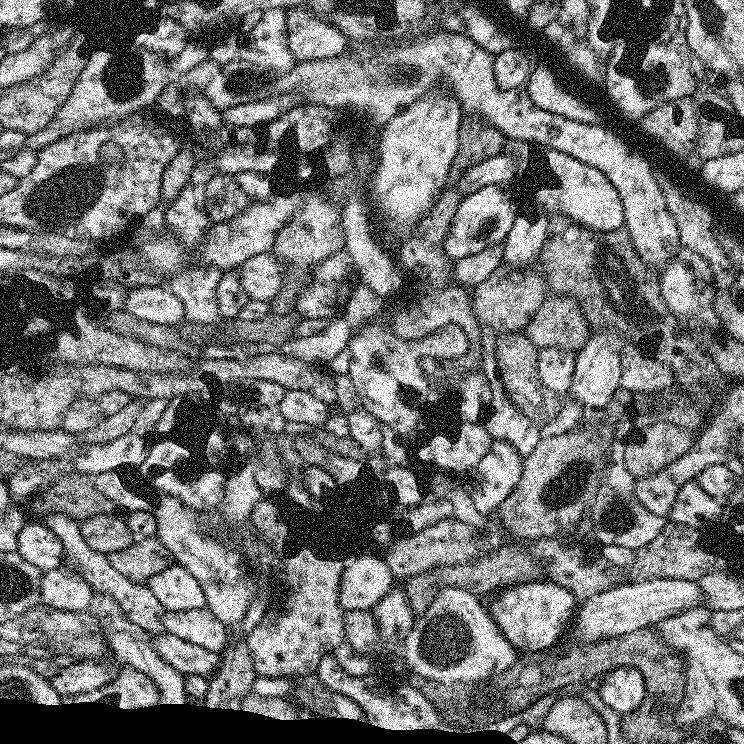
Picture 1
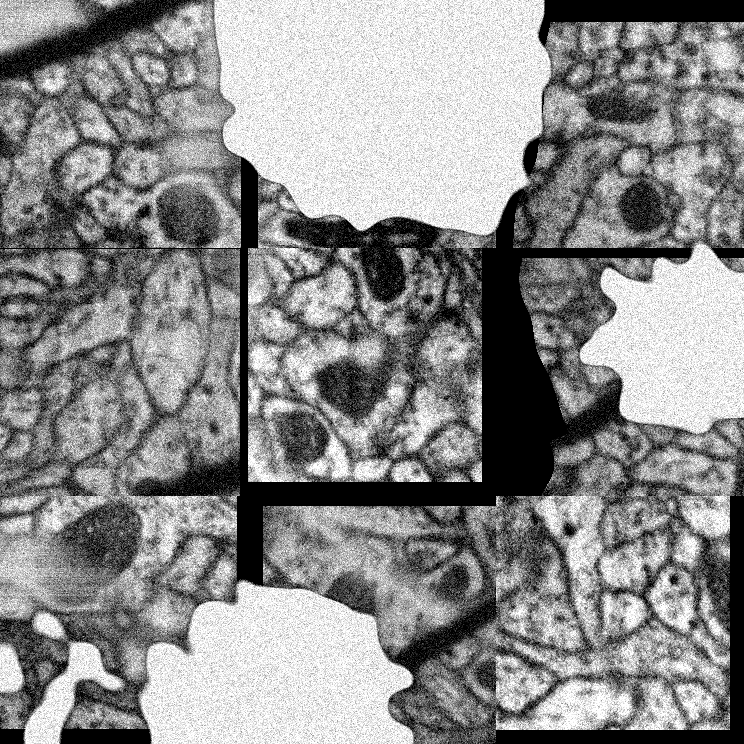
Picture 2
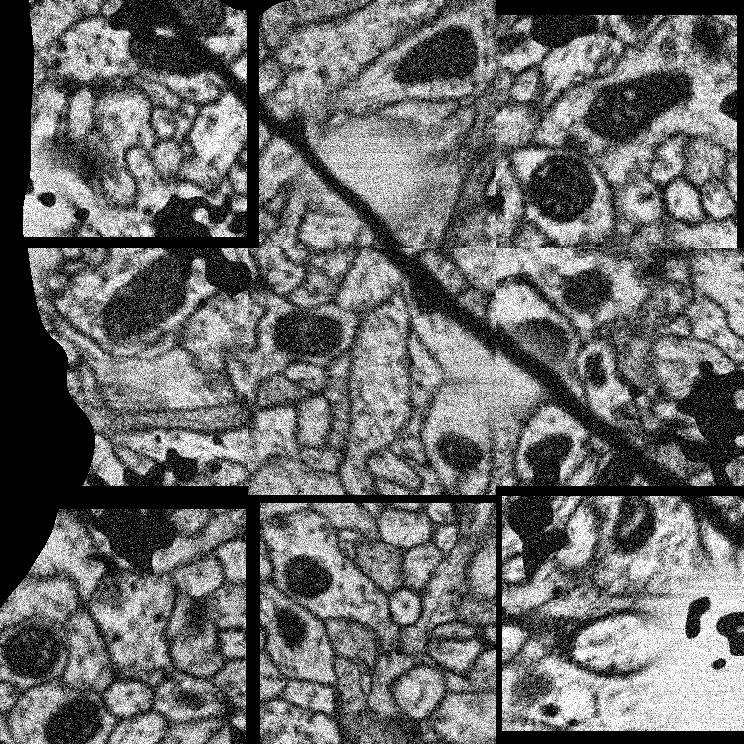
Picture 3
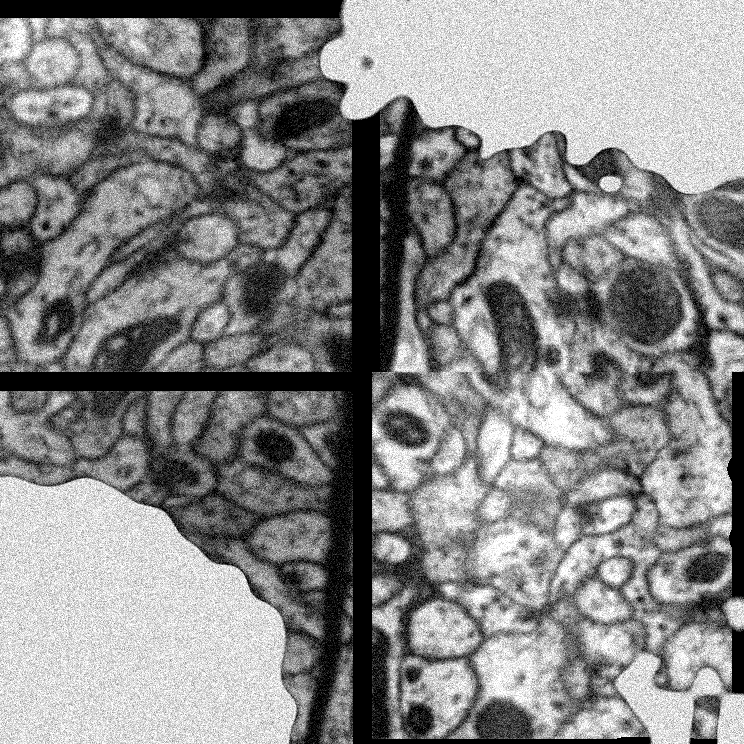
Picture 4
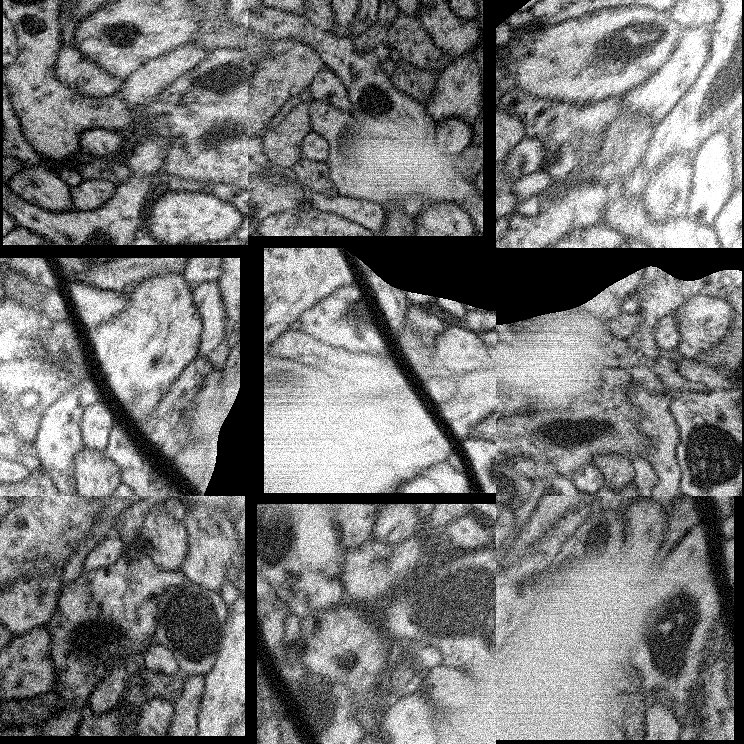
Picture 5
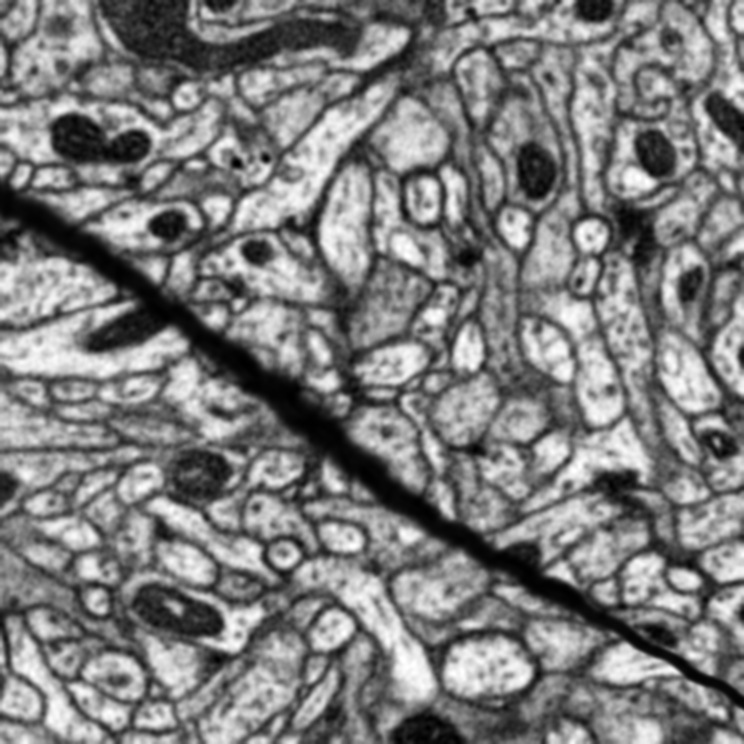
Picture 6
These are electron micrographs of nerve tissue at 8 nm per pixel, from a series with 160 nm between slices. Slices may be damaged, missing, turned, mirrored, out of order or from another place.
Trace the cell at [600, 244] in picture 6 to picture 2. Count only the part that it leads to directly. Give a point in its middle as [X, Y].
[411, 476]

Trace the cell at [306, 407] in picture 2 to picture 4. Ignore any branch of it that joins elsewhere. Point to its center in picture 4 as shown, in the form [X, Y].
[536, 154]

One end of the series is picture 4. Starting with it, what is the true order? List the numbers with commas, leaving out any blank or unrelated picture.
4, 5, 3, 2, 1, 6

